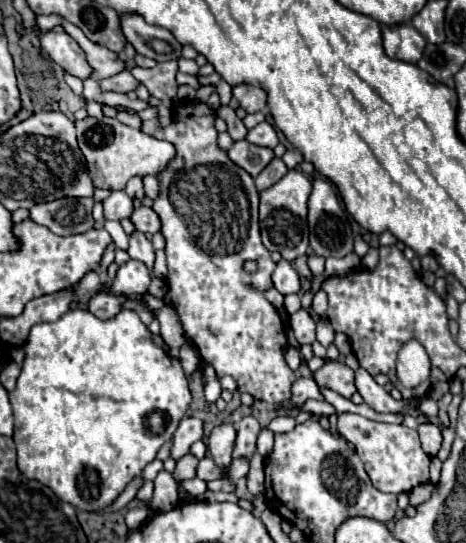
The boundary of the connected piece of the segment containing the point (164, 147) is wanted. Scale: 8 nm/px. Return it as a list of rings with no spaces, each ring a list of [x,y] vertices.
[[[86,118],[82,122],[76,122],[78,130],[78,142],[80,150],[86,156],[88,170],[92,174],[96,188],[110,188],[110,190],[122,190],[126,182],[134,176],[158,176],[170,160],[176,156],[174,144],[166,140],[156,140],[142,130],[134,130],[116,118]]]

